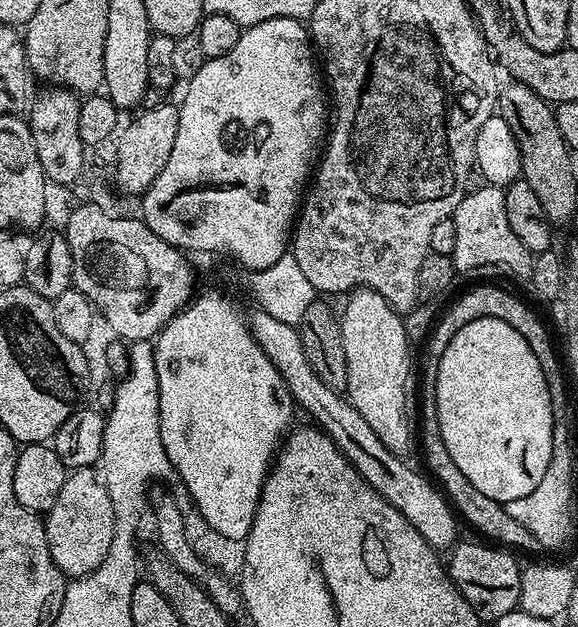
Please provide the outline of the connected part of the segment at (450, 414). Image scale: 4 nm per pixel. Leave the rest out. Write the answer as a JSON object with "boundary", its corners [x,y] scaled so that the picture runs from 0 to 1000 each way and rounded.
{"boundary":[[[820,509],[820,515],[806,515],[806,522],[799,522],[799,528],[787,531],[779,541],[772,560],[765,560],[761,568],[754,593],[753,630],[758,649],[758,681],[765,687],[765,700],[772,700],[772,719],[779,719],[779,732],[785,732],[785,738],[792,738],[792,751],[799,751],[799,758],[806,758],[806,764],[813,764],[813,770],[820,770],[820,777],[827,777],[827,783],[834,783],[834,789],[848,789],[848,796],[877,802],[889,796],[903,796],[903,789],[917,789],[917,783],[924,783],[924,777],[931,777],[934,754],[941,754],[941,735],[948,735],[948,694],[955,691],[952,624],[945,611],[945,598],[938,592],[924,560],[917,560],[917,547],[910,547],[910,541],[903,541],[903,534],[896,534],[896,528],[889,528],[889,522],[882,522],[882,515],[875,515],[869,509]]]}

